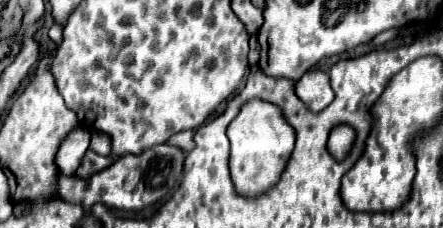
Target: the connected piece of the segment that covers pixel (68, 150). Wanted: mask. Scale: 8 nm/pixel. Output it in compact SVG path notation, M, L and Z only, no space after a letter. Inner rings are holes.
M77 126L61 142L61 146L55 154L55 164L65 176L75 174L77 166L81 164L81 158L85 154L85 150L89 148L89 140L91 140L91 132L87 128L83 130L83 126Z

